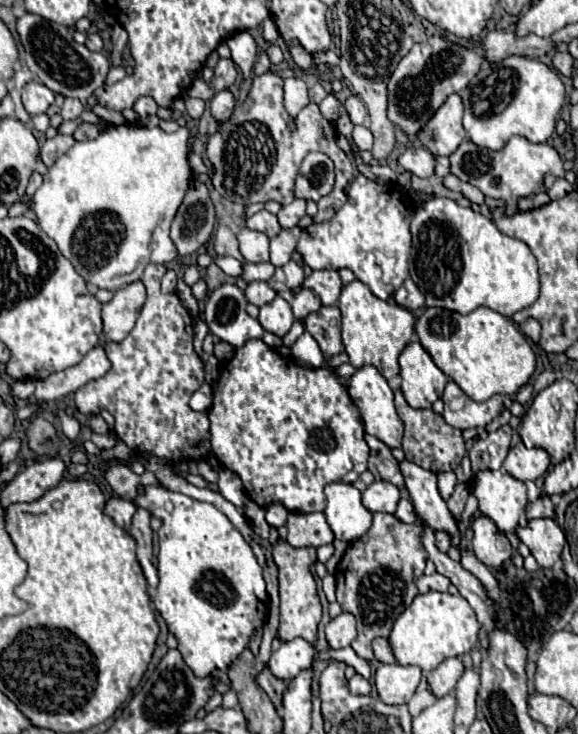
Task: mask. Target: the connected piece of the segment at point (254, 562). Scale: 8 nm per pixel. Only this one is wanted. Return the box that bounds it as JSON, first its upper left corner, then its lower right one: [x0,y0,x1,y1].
[136,485,268,679]

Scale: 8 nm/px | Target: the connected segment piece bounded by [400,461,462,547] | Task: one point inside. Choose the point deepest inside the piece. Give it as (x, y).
(422, 485)

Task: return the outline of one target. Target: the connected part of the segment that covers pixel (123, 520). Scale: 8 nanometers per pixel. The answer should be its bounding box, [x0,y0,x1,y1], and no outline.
[104,499,136,531]

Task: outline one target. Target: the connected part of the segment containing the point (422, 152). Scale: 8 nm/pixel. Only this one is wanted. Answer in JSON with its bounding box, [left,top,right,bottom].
[398,147,434,177]

